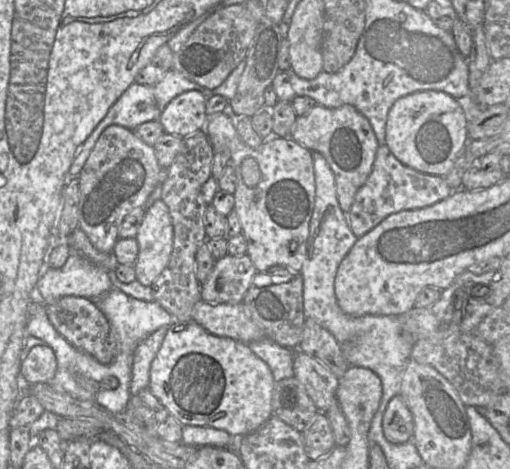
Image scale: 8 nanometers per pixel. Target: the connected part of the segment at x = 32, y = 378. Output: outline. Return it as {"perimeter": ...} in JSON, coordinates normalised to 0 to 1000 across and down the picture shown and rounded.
{"perimeter":[[[92,733],[67,738],[39,776],[41,844],[55,838],[55,821],[96,817],[110,787],[112,770],[100,740]]]}

